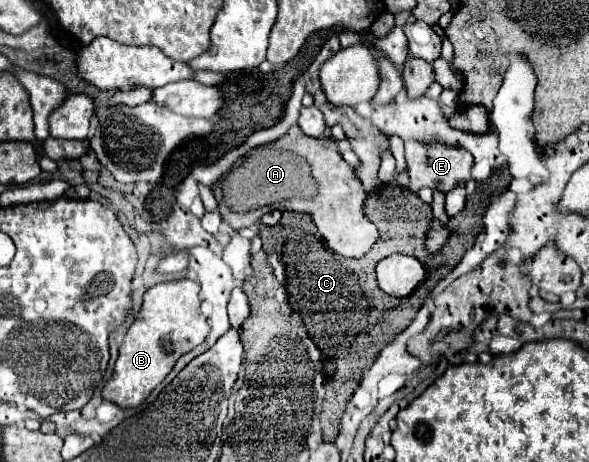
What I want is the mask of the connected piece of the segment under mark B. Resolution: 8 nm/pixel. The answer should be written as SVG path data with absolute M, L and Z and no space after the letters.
M184 278L156 284L144 294L140 314L128 328L120 346L114 374L102 390L104 400L110 400L120 408L142 404L150 392L172 372L176 360L206 340L210 326L206 322L206 316L200 312L198 292L200 284L196 280Z

